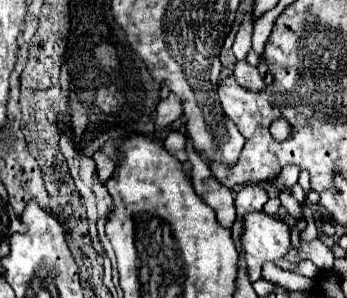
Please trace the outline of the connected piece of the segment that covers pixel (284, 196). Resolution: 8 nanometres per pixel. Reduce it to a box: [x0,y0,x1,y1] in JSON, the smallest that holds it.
[279,189,303,219]

